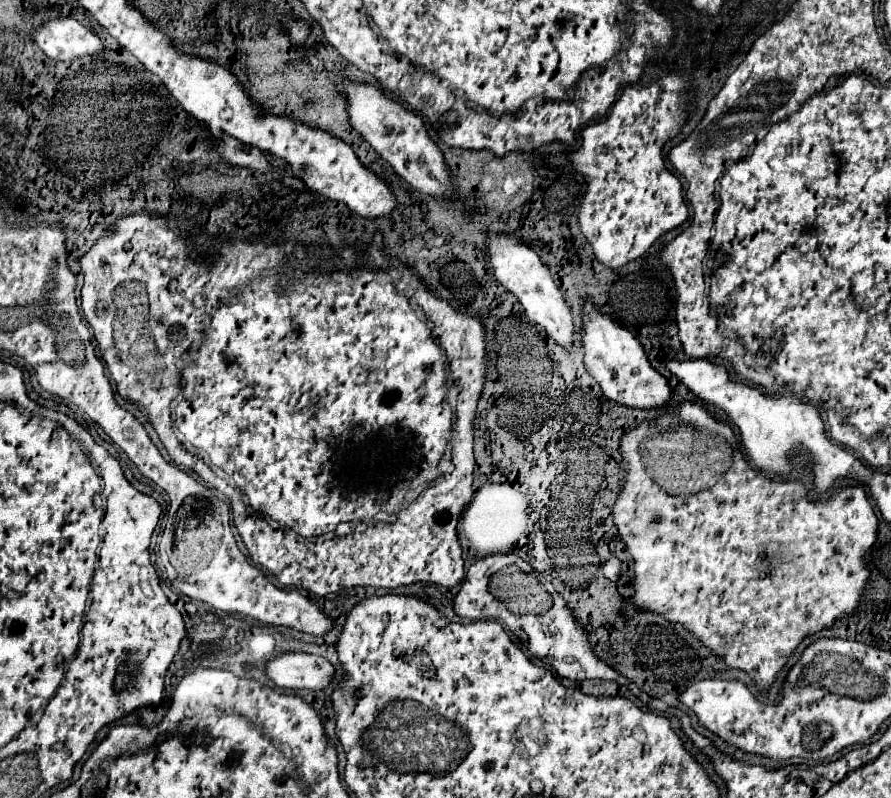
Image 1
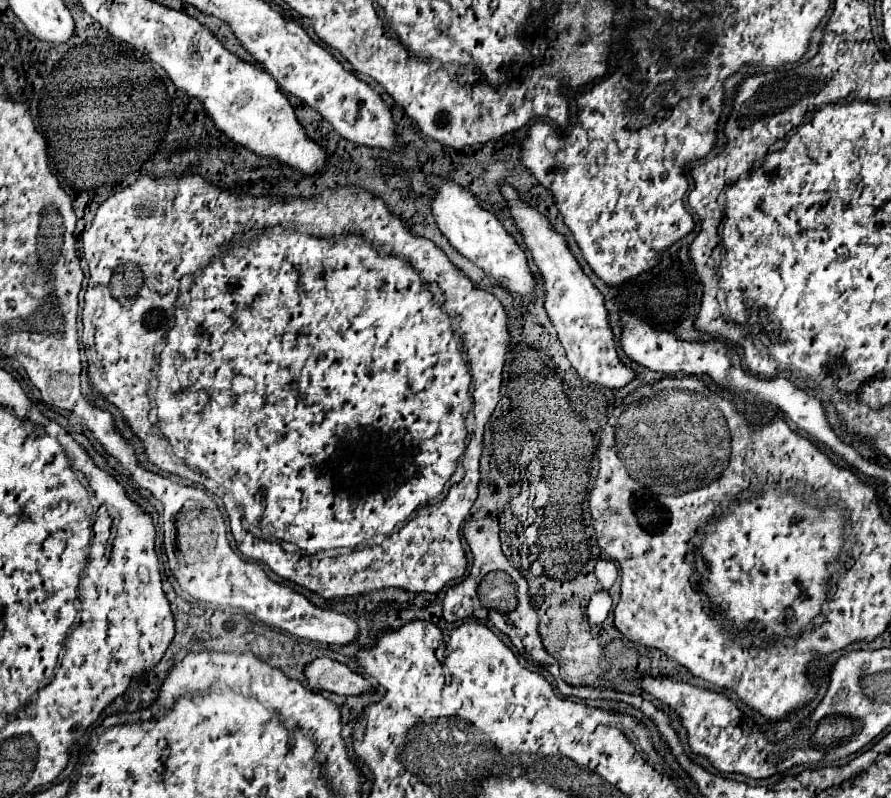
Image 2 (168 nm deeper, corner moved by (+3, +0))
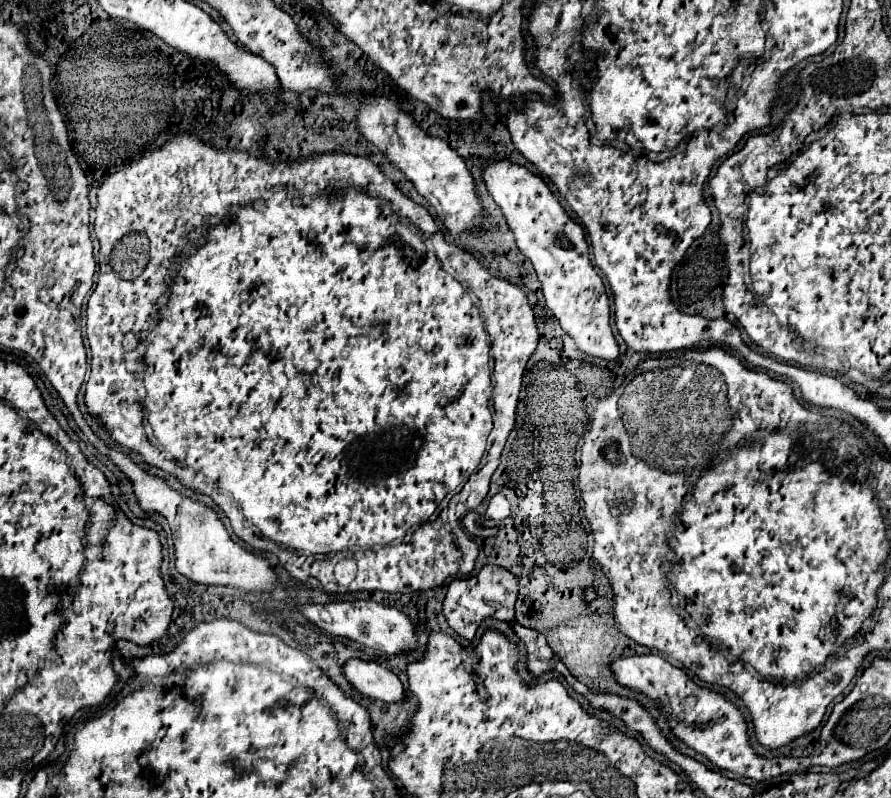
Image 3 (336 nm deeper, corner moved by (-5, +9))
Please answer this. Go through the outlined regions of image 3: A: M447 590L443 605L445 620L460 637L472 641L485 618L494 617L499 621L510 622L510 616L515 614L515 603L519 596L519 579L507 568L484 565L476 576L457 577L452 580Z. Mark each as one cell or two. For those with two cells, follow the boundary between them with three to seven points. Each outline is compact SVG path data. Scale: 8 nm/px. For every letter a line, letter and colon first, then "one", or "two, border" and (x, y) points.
A: one

